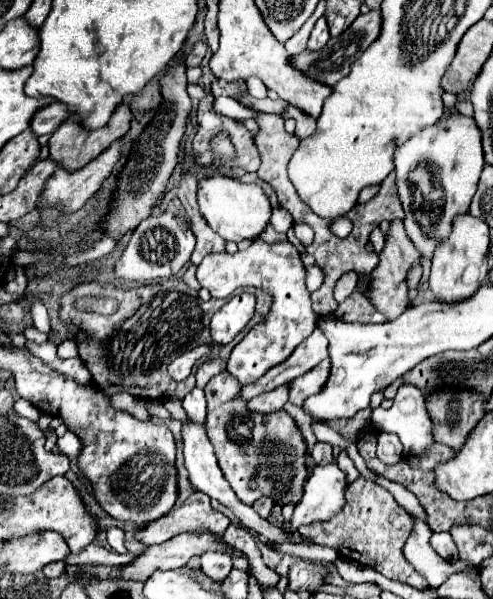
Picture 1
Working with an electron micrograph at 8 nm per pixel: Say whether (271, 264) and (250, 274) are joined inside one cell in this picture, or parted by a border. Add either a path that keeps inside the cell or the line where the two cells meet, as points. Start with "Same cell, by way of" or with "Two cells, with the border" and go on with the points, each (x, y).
Same cell, by way of (258, 260)

